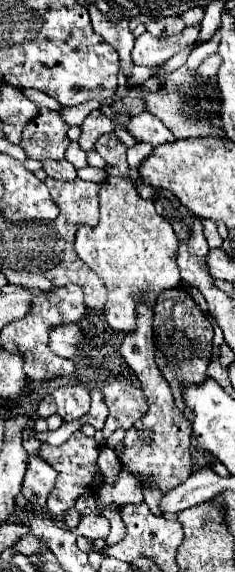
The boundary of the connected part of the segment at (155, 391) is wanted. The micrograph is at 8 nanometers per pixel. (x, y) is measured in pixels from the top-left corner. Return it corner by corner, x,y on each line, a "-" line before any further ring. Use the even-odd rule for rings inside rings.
138,303
138,329
124,337
120,353
126,359
126,363
136,371
136,375
142,383
142,391
150,403
148,413
140,421
136,421
132,429
126,431
124,449
120,453
120,465
124,471
134,475
142,485
154,485
156,489
166,493
166,491
182,485
194,471
192,453
190,453
192,427
182,417
180,409
174,405
170,387
154,363
152,311
142,303

